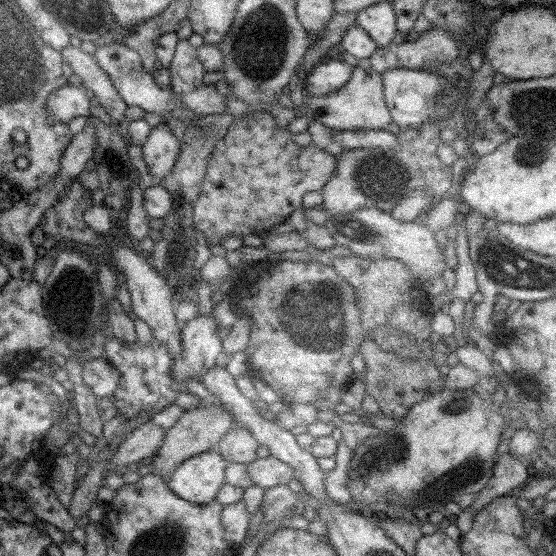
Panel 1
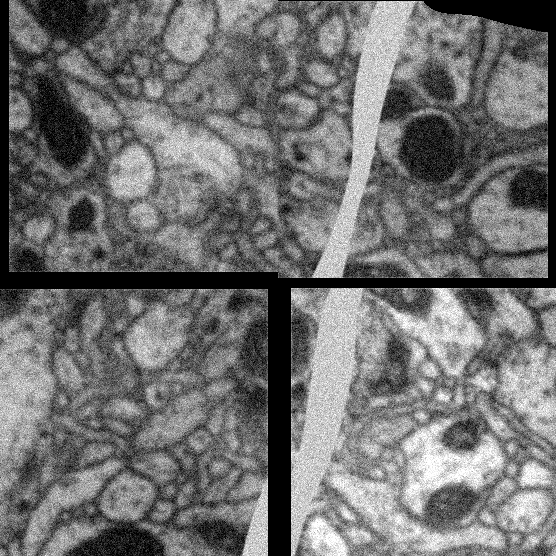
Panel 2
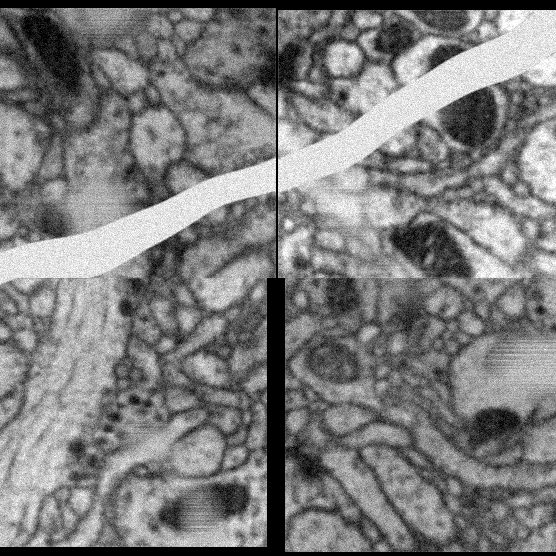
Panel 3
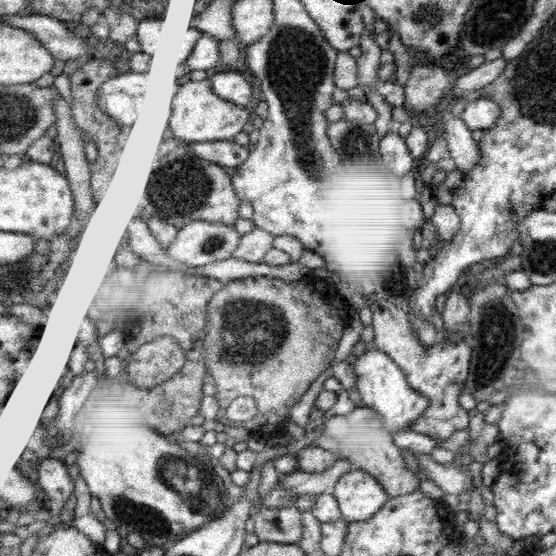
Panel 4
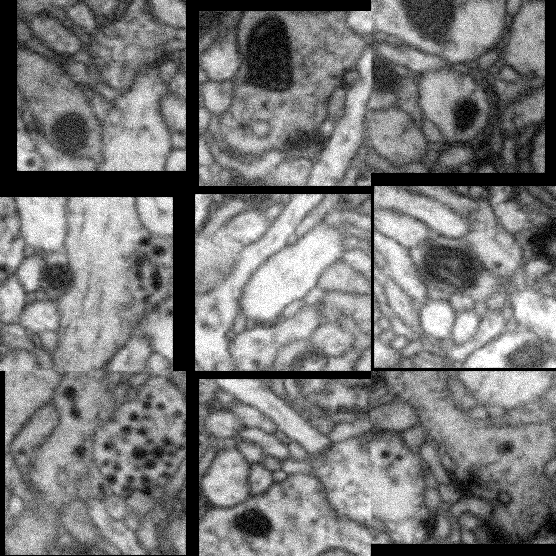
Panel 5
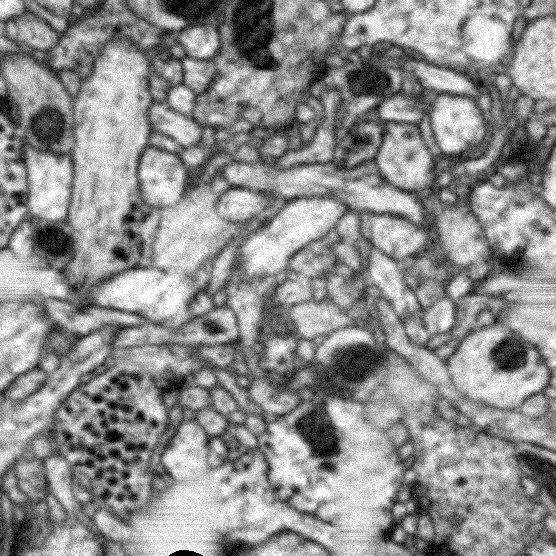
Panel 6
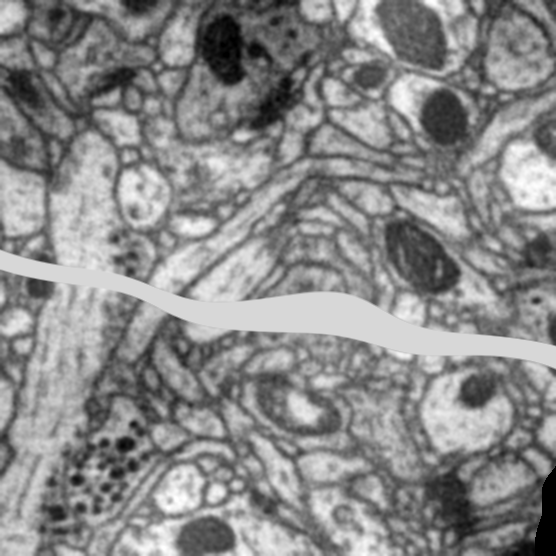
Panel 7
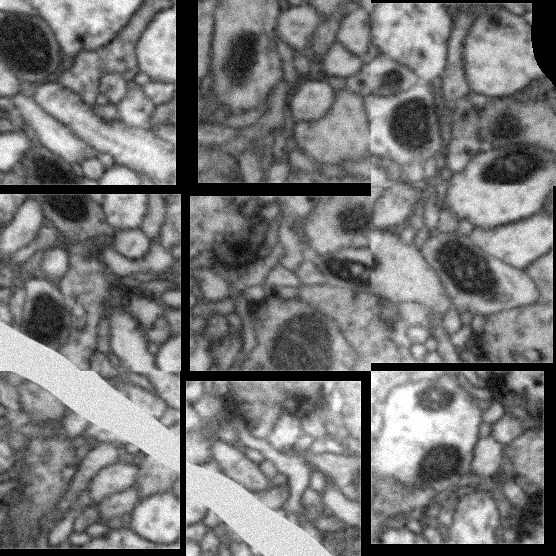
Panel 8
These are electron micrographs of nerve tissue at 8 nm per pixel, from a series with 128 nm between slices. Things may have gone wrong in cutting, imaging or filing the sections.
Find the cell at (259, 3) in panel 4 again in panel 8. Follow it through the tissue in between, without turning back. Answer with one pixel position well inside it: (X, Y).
(297, 25)

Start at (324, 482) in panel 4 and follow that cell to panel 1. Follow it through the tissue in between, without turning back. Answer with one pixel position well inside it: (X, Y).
(266, 473)

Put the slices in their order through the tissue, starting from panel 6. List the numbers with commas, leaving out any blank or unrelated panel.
6, 5, 7, 3, 2, 8, 1, 4

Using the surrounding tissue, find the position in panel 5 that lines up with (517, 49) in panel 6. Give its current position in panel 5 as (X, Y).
(512, 33)

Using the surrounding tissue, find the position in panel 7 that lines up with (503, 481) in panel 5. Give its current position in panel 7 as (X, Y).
(472, 521)

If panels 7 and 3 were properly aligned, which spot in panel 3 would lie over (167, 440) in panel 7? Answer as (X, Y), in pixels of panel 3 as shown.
(191, 400)

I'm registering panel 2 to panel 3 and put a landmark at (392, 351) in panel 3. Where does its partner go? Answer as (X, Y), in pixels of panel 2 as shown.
(368, 415)

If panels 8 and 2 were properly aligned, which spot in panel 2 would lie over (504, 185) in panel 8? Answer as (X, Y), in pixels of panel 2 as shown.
(507, 208)

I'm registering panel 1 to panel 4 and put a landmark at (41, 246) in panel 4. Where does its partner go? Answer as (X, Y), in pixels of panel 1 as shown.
(487, 240)

